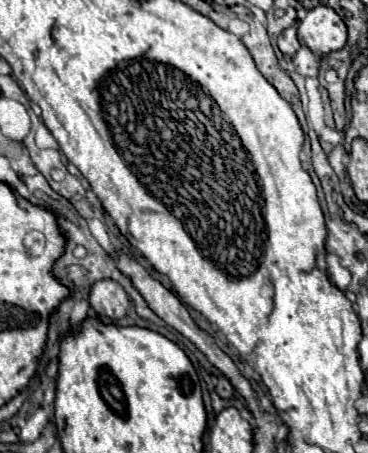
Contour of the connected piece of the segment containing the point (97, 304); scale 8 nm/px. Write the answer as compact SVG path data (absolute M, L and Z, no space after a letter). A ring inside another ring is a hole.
M98 280L90 290L90 306L98 316L118 320L126 316L130 298L116 280Z

